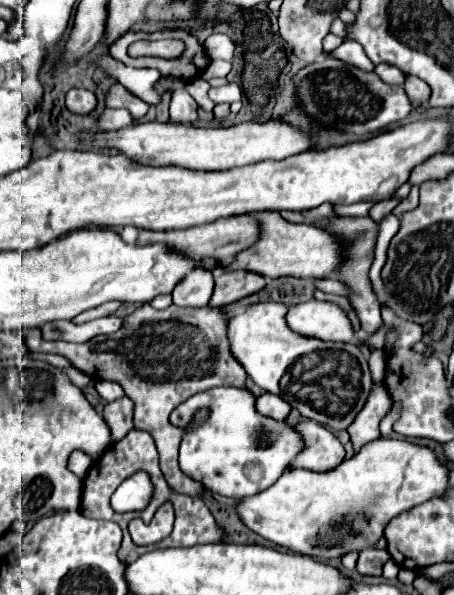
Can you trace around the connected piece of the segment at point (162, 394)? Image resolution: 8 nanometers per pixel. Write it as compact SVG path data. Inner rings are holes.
M151 304L139 306L125 318L121 330L109 336L95 336L89 342L47 342L39 330L27 330L25 334L29 350L51 352L65 356L75 368L95 380L117 380L125 394L135 402L135 428L145 430L153 436L161 470L165 480L175 492L197 496L203 486L185 476L177 464L181 430L171 426L169 414L175 406L185 402L189 396L215 388L215 386L245 386L245 370L231 356L227 340L227 314L217 308L177 308L171 304L165 310L155 310Z

